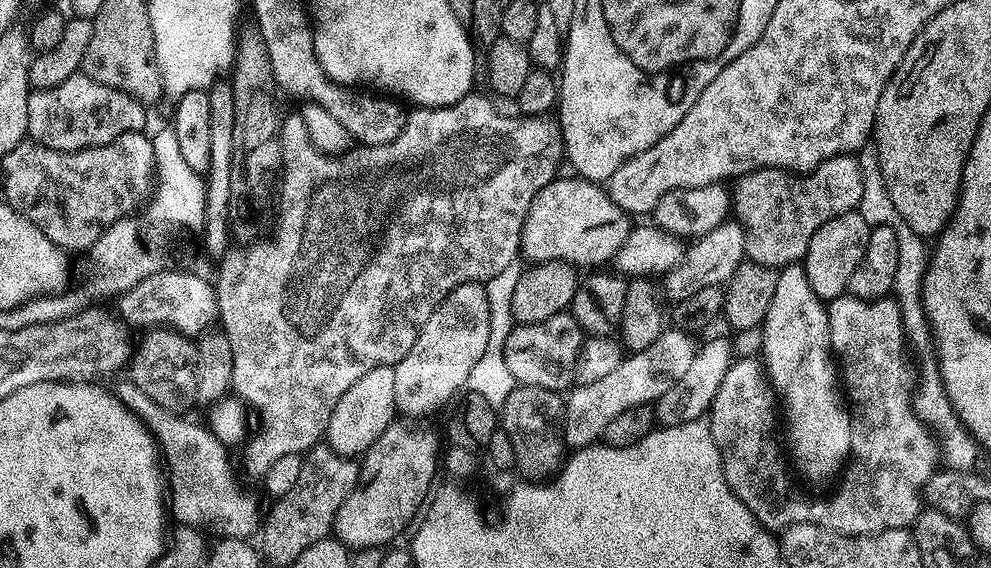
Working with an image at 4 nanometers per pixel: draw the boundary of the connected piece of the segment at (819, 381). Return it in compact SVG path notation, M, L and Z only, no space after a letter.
M797 262L788 265L787 268L781 268L778 272L778 286L774 290L774 302L770 302L770 310L766 310L766 318L762 325L764 333L764 347L762 349L762 363L767 371L768 379L775 391L778 393L779 399L782 401L782 420L788 423L788 440L792 443L792 456L790 452L790 460L796 468L808 480L828 480L831 476L839 477L842 469L845 467L846 461L849 459L850 453L854 447L854 416L850 411L849 401L846 399L845 393L842 391L841 381L832 373L832 360L834 364L834 353L832 351L832 339L830 338L830 330L828 329L828 310L825 301L820 299L818 294L814 294L814 290L810 286L810 282L806 278L806 270L803 263Z

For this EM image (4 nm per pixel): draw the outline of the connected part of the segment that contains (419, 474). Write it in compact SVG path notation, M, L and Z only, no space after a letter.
M404 422L392 423L382 438L364 453L359 461L360 477L356 488L336 512L332 532L349 550L391 545L391 540L421 515L433 491L436 468L438 472L436 436L432 432L415 432L400 423Z

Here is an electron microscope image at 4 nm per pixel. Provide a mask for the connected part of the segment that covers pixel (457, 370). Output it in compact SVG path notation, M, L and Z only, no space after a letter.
M463 284L450 290L434 314L426 318L414 346L410 346L410 354L394 365L394 402L397 413L401 417L428 416L438 411L443 404L451 405L467 385L470 370L474 370L478 358L482 358L488 339L490 306L487 287L483 284Z

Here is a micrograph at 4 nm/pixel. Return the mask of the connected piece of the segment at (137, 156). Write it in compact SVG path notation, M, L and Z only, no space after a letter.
M127 132L106 146L83 148L77 152L63 152L47 148L35 142L25 142L14 146L10 154L2 157L4 164L3 199L18 214L22 214L31 224L38 226L50 242L63 248L69 254L91 249L94 242L114 222L125 219L150 192L150 181L154 176L154 150L151 139L144 132Z

